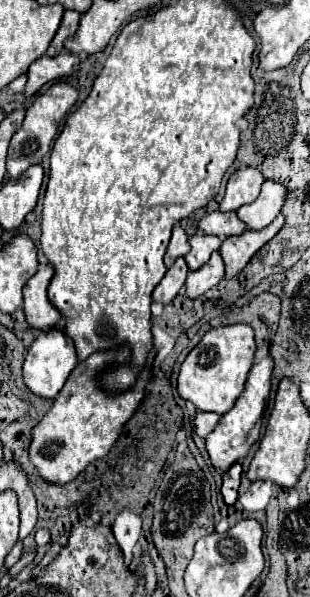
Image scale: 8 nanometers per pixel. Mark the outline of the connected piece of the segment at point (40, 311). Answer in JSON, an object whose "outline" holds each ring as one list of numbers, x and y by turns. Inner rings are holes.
{"outline":[[48,264,40,268,24,286,26,322,38,330,50,330,62,320,62,314,48,300,48,284,52,276,54,268]]}

